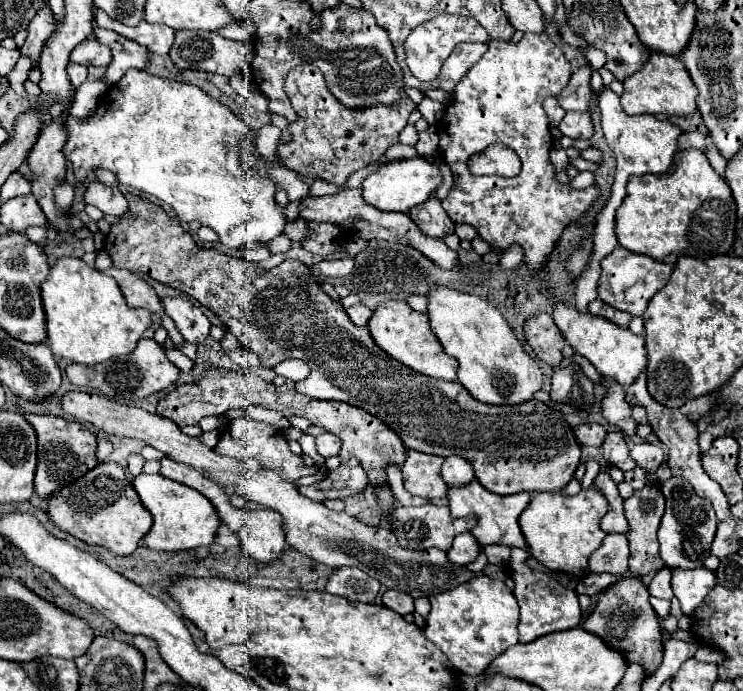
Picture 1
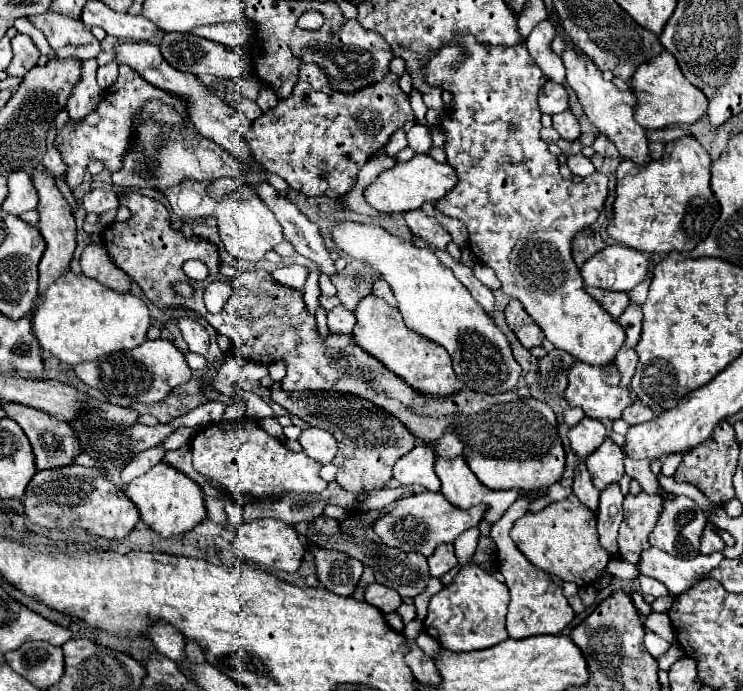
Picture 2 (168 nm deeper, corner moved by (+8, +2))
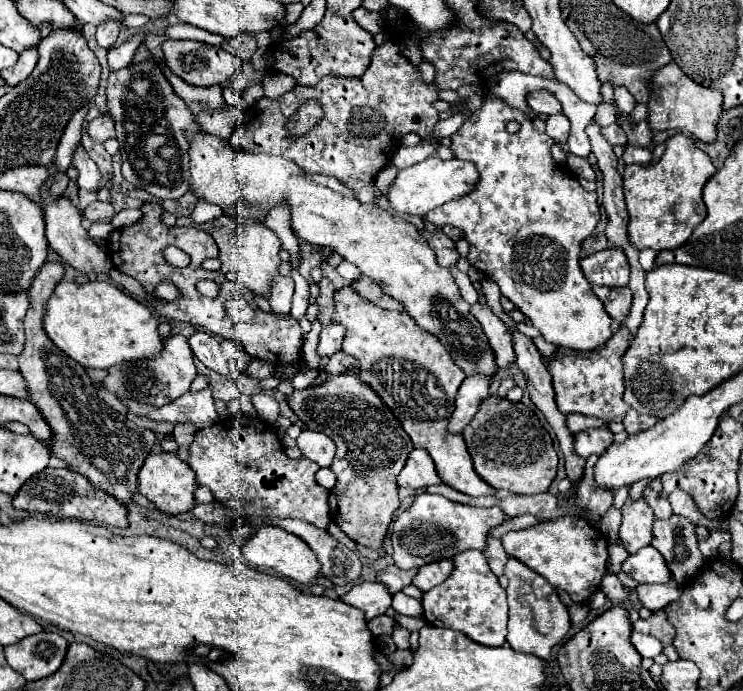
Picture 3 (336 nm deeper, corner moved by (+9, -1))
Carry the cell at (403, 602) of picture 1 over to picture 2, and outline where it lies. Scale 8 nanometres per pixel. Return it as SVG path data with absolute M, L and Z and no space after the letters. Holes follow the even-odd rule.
M372 583L364 591L364 601L374 605L376 609L380 609L382 613L392 613L400 607L402 597L398 595L398 591L390 589L390 587L384 587L380 583Z

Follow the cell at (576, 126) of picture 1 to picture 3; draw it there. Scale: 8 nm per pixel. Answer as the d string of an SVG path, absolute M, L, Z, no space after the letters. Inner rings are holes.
M553 114L547 118L547 134L555 140L555 142L567 142L567 136L569 136L569 120L565 114Z

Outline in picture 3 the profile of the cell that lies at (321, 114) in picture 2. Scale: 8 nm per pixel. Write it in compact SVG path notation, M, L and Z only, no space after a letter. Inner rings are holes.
M387 40L383 46L379 46L373 52L371 66L361 78L335 78L335 76L325 76L317 86L295 86L293 90L285 92L283 96L271 100L271 98L261 98L253 106L249 106L243 116L239 118L231 144L235 148L241 148L251 154L273 154L287 158L295 162L305 174L325 174L333 176L339 182L343 182L347 188L353 190L355 198L359 202L373 202L381 192L375 188L375 178L377 174L389 164L393 152L399 148L401 136L407 132L415 132L419 136L429 136L433 126L437 124L437 110L433 108L433 102L437 100L437 88L433 84L423 84L419 70L409 64L399 54L399 46L391 40ZM315 98L321 108L323 108L323 118L303 136L291 136L287 130L287 122L291 116L297 114L297 110L309 100Z

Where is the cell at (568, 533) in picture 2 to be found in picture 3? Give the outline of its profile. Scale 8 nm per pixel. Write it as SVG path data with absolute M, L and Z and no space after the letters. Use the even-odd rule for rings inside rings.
M561 516L539 522L523 530L503 534L501 542L507 554L515 556L531 570L547 578L555 588L563 588L573 602L585 602L597 590L603 574L607 572L607 538L599 528L591 526L583 518Z

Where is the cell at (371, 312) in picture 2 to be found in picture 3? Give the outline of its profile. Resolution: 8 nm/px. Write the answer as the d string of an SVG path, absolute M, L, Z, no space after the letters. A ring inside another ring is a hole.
M349 286L337 290L333 322L347 328L343 352L357 360L361 370L359 378L369 382L369 386L401 420L413 446L429 452L443 484L473 498L489 494L495 496L495 488L483 482L473 470L463 436L453 436L447 432L457 388L465 380L465 374L453 364L449 350L435 336L429 336L429 332L417 328L405 312L373 306Z

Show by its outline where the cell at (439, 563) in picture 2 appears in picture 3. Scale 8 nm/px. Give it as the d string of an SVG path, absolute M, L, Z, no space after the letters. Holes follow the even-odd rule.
M447 558L437 560L433 564L425 564L419 568L417 576L413 578L413 584L427 592L427 590L439 586L441 582L445 582L447 576L451 574L451 570L453 570L453 560L447 560Z

